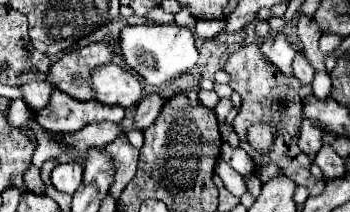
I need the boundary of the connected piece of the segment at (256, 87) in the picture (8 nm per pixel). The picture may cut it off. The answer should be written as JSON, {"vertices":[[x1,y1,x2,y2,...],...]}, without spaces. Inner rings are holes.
{"vertices":[[245,44,241,46,237,52,233,52,223,68,231,82,229,86,241,94,243,102,239,108,239,114,233,120,233,130,237,132,239,140,241,140,241,148,253,158,255,164,267,164,267,162,275,162,293,182,303,184,305,188,309,188,309,196,317,196,323,192,323,182,315,180,311,176,311,158,299,148,299,126,301,126,301,96,299,96,299,88,303,86,301,82,295,80,293,74,285,76,283,72,277,72,277,68,273,68,273,64,269,64,269,60,265,60,261,56,261,48,259,44],[253,124,273,124,275,126,275,142,271,146,271,150,267,154,259,154,247,140,247,128]]}

